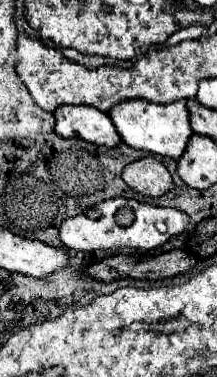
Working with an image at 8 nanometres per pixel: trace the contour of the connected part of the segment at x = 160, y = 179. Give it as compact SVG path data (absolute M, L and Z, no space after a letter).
M148 156L130 162L122 170L122 180L136 192L146 194L146 196L162 196L172 188L172 178L166 166Z

